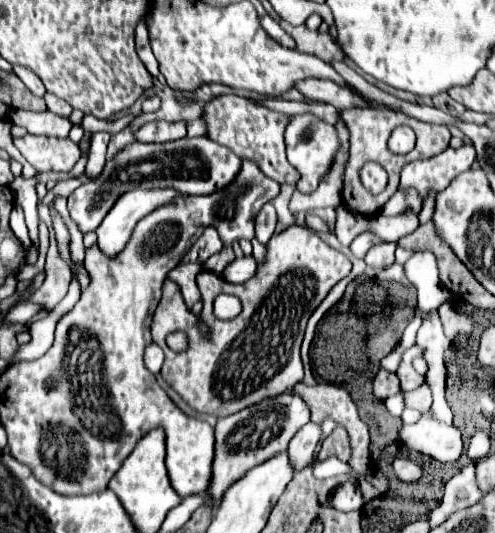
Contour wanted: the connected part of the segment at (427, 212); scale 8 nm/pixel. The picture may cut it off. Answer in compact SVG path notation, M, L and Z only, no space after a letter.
M429 192L428 196L423 202L422 210L418 214L420 225L425 224L433 215L435 200L437 194L435 192Z

